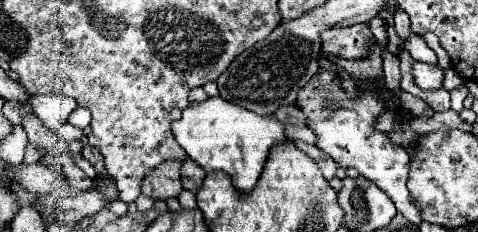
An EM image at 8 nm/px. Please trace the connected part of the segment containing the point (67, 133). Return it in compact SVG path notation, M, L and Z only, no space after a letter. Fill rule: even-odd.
M66 123L60 127L60 130L56 132L60 138L67 141L79 140L83 135L83 130L75 127L69 123Z

